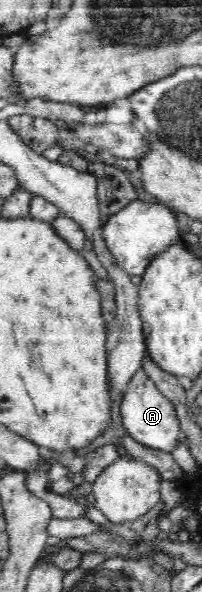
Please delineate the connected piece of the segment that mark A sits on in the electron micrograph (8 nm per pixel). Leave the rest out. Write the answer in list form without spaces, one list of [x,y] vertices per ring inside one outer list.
[[[140,367],[129,380],[120,401],[120,418],[126,433],[139,444],[162,452],[174,451],[181,442],[181,420],[174,405],[158,390],[154,381]]]

